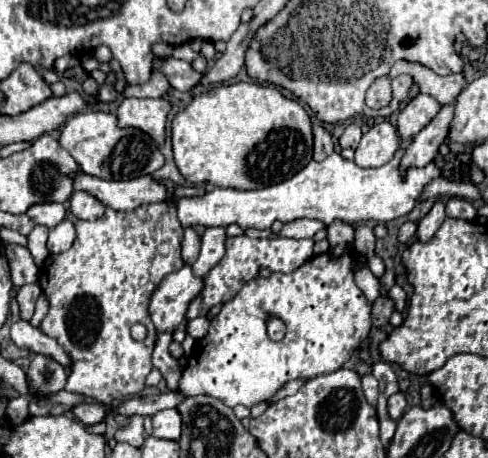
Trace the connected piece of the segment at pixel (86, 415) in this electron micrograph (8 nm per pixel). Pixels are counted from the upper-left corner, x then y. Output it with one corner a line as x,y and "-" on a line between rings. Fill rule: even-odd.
79,403
73,407
73,415
81,423
91,423
93,419
105,419
107,411
105,405
95,405
95,403

